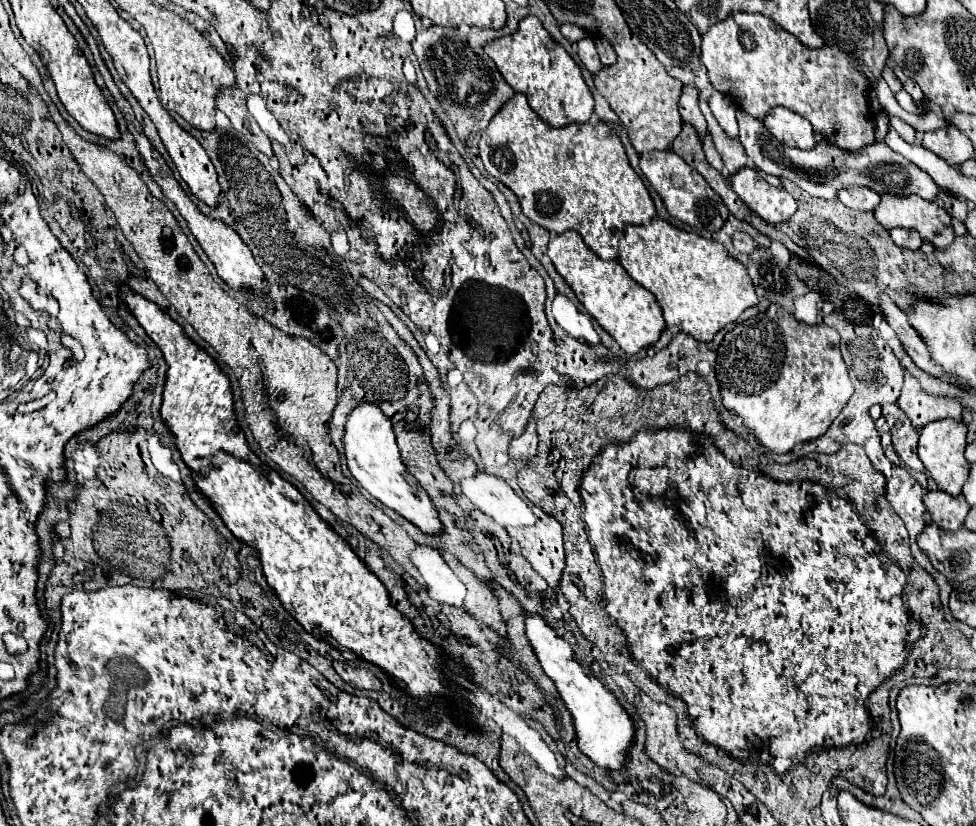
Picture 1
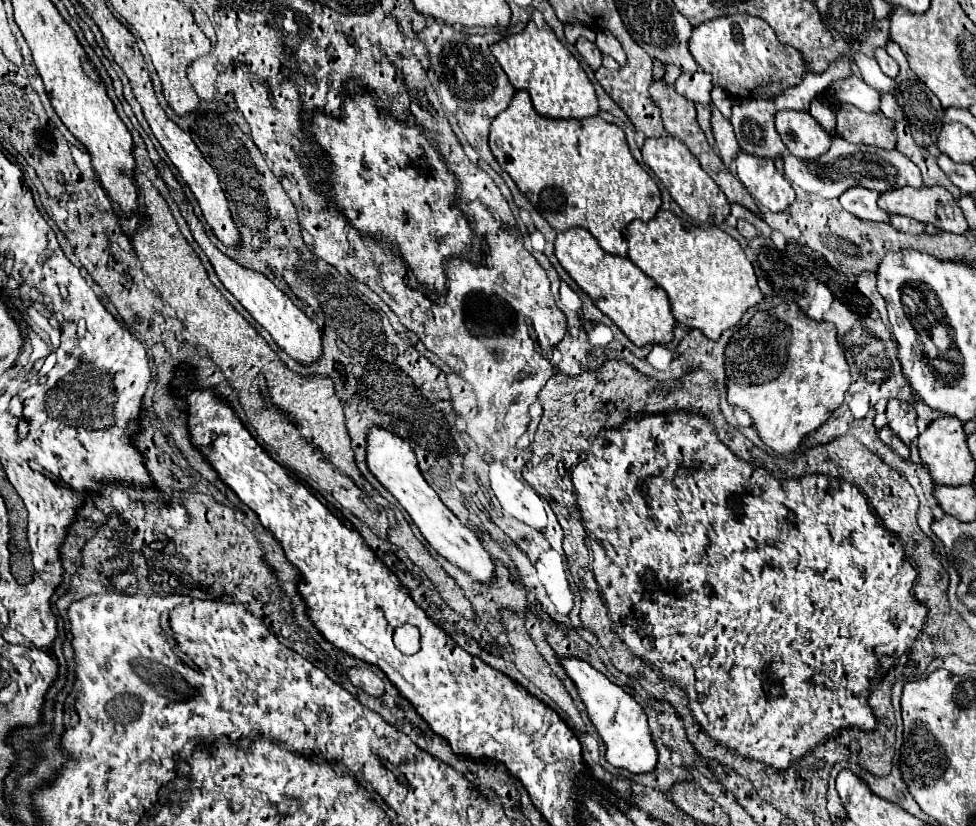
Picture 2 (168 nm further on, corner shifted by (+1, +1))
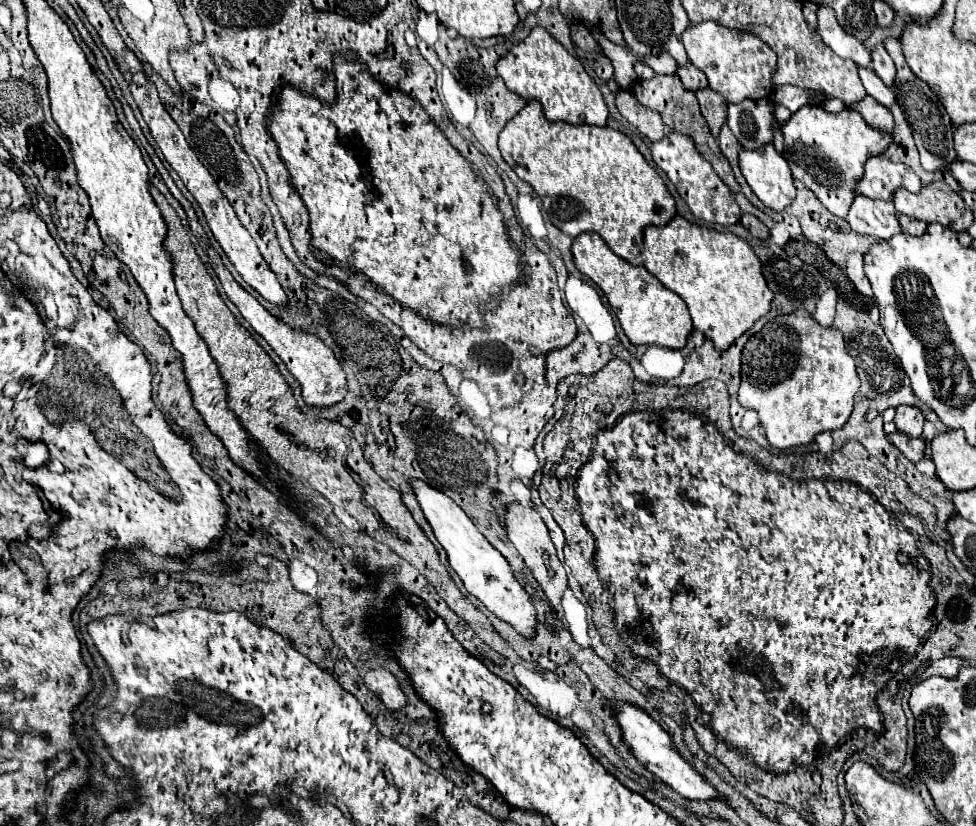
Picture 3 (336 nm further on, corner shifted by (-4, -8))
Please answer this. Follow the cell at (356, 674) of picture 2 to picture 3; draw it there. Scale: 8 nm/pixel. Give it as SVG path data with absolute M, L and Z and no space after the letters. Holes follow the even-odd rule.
M383 668L369 670L365 674L365 686L371 692L375 692L389 710L401 710L407 704L407 698L405 698L405 692L403 692L399 680Z

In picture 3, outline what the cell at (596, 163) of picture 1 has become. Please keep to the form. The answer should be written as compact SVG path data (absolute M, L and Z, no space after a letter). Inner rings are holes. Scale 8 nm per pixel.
M539 102L527 106L505 124L499 134L503 160L529 182L543 202L551 222L571 238L591 230L633 266L641 266L643 230L649 224L667 224L675 214L675 200L663 178L647 164L637 146L621 132L599 126L551 124Z

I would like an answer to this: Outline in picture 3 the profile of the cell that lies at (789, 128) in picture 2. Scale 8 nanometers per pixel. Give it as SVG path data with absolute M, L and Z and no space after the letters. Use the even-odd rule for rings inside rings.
M803 106L783 126L783 138L783 158L791 164L793 178L803 182L815 196L819 196L819 202L839 218L847 216L867 158L881 156L893 142L893 134L869 126L863 116L849 106L839 114L827 112L823 106Z

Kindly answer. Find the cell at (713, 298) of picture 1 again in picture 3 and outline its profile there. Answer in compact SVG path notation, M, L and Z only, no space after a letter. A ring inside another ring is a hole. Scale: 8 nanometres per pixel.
M675 216L661 228L645 228L643 266L685 300L695 330L713 340L719 350L727 350L755 320L765 316L773 300L773 292L761 270L761 260L743 238L691 224L681 216Z

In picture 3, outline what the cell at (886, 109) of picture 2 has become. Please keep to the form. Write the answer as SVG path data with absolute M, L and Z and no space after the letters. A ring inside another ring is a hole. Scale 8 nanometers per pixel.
M857 66L857 68L859 68L859 78L861 78L867 94L871 94L871 96L873 96L875 100L879 100L881 104L891 106L891 102L895 100L895 98L893 98L893 92L879 80L879 76L877 76L871 68L861 68L861 66Z

